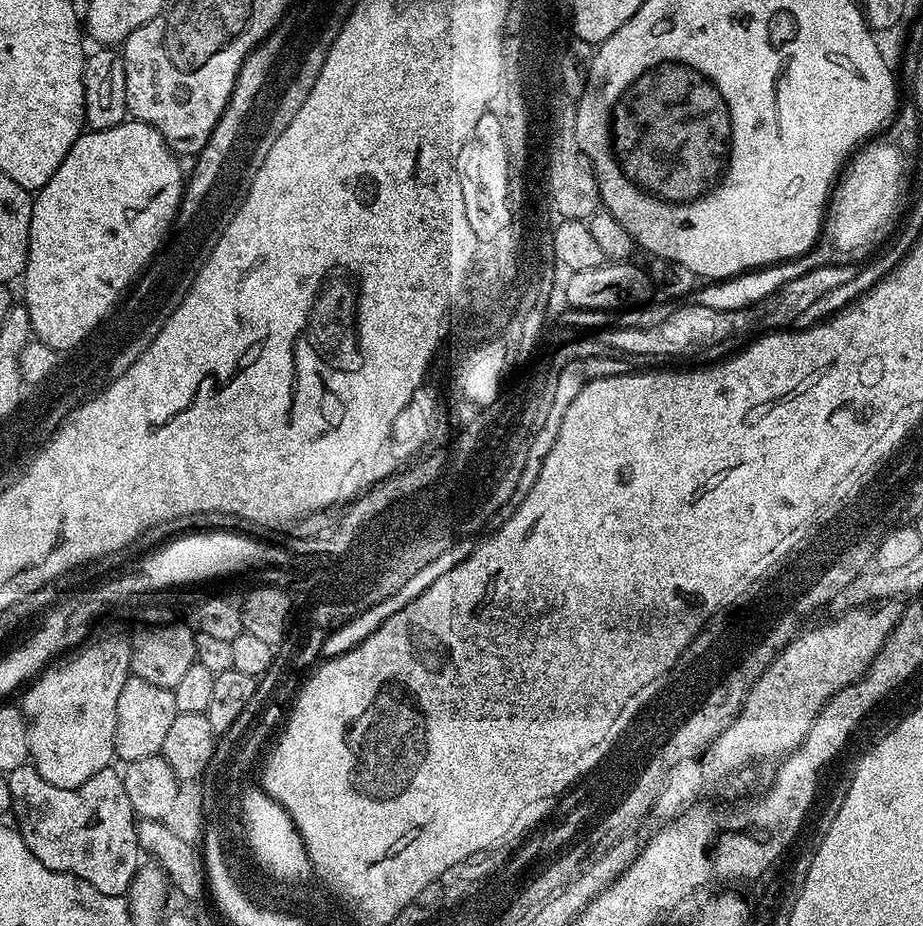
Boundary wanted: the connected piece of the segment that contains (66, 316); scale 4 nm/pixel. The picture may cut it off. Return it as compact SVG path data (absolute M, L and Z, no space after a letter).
M127 119L124 123L110 130L88 130L81 134L70 146L70 154L54 170L54 178L46 182L46 186L35 193L32 201L32 217L30 218L30 234L28 235L28 261L24 267L22 285L24 284L23 308L30 314L32 335L46 346L63 350L63 348L79 349L89 334L98 327L102 320L117 307L118 301L133 287L134 281L148 268L150 261L161 251L165 243L164 235L173 227L176 213L180 211L180 199L184 197L186 168L183 168L181 157L154 130L154 126L144 124L140 120Z

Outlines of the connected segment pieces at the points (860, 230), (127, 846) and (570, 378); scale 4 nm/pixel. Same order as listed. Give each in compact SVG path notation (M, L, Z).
M865 143L839 173L828 198L820 235L807 252L775 266L765 266L727 280L705 283L705 288L701 287L695 293L695 303L723 312L748 310L751 304L764 299L767 301L786 282L797 280L810 270L831 264L859 265L867 261L872 256L871 252L879 253L889 243L888 235L893 231L892 236L897 231L896 219L902 216L902 208L896 205L896 196L900 196L900 156L896 156L896 146Z
M31 762L7 773L15 827L30 854L55 872L69 872L102 890L107 896L124 896L140 869L142 851L136 827L138 817L126 796L123 778L109 766L77 788L55 788L38 774Z
M617 355L614 358L582 358L581 360L570 362L562 368L562 372L558 374L558 384L554 391L554 402L551 403L550 412L546 417L546 422L542 425L542 430L538 431L538 434L534 437L534 442L530 445L526 466L523 467L517 489L514 490L509 500L493 514L491 519L493 525L505 524L510 518L510 514L514 514L514 510L518 506L522 506L526 494L530 494L530 490L538 478L538 470L542 470L542 462L546 458L546 454L550 454L550 446L554 446L554 438L558 438L558 429L562 426L562 418L566 418L566 410L570 410L570 402L574 402L574 398L578 398L578 394L591 380L601 380L607 376L625 375L629 371L627 363L629 364L627 359Z

